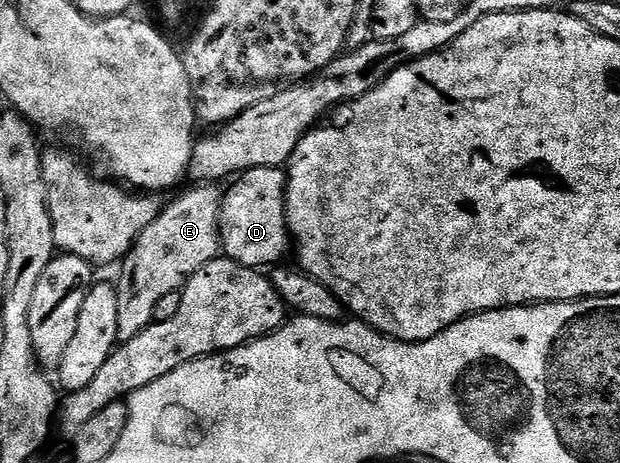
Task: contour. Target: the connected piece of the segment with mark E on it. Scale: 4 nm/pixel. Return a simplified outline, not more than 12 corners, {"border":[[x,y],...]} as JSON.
{"border":[[217,183],[166,202],[115,279],[118,340],[221,251]]}

